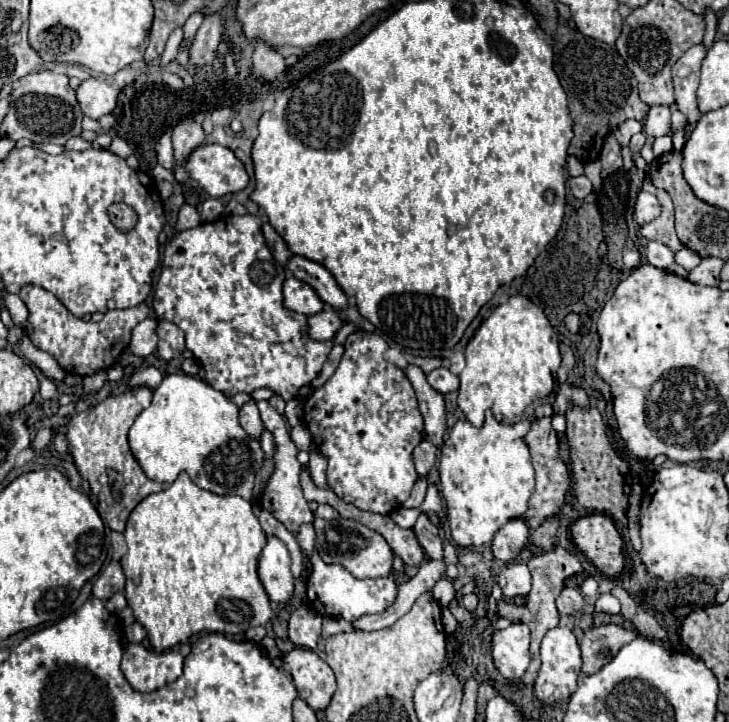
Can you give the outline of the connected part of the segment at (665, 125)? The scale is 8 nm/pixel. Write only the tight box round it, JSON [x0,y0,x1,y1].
[645,106,671,136]

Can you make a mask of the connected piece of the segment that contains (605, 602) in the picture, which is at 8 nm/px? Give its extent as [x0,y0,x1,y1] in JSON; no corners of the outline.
[595,594,619,614]

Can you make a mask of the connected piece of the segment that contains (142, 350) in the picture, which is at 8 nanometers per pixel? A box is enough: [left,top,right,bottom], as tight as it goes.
[129,318,157,358]

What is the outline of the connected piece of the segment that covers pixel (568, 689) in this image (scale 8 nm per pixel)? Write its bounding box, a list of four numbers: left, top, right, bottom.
[535,626,581,704]

